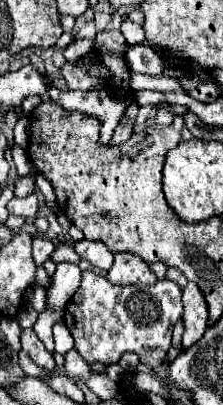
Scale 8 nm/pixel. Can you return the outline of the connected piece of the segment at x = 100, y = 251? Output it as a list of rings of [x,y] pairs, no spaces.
[[[78,241],[78,243],[74,243],[74,249],[76,249],[76,253],[82,257],[82,259],[86,259],[86,261],[90,261],[92,265],[96,265],[96,267],[100,267],[100,269],[104,269],[104,271],[108,271],[110,267],[112,267],[112,263],[114,263],[114,255],[112,255],[112,251],[104,245],[104,243],[98,243],[98,241]]]

